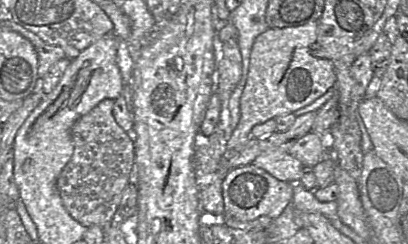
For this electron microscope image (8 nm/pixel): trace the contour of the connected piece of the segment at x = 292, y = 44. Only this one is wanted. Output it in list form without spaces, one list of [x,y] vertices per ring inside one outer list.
[[[317,21],[302,25],[267,28],[258,35],[251,48],[246,83],[240,97],[239,121],[228,138],[223,154],[229,160],[252,137],[253,126],[269,119],[294,112],[334,87],[336,73],[331,60],[310,54],[310,45],[316,40]]]

